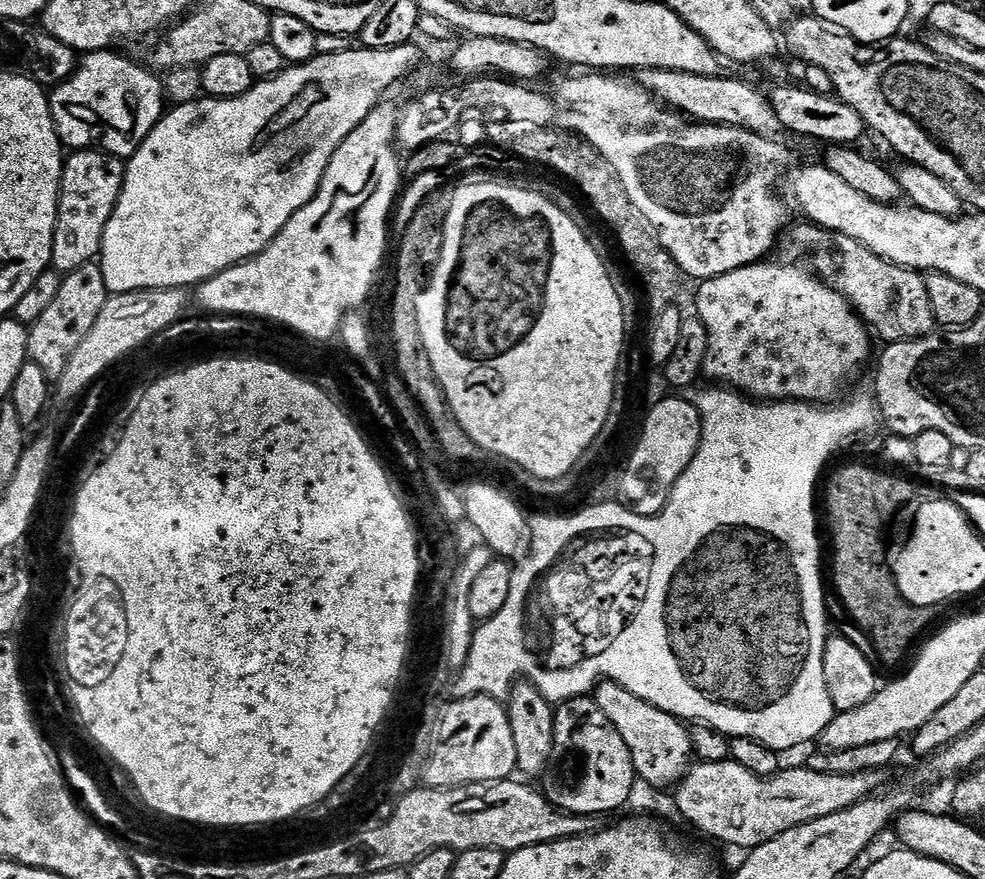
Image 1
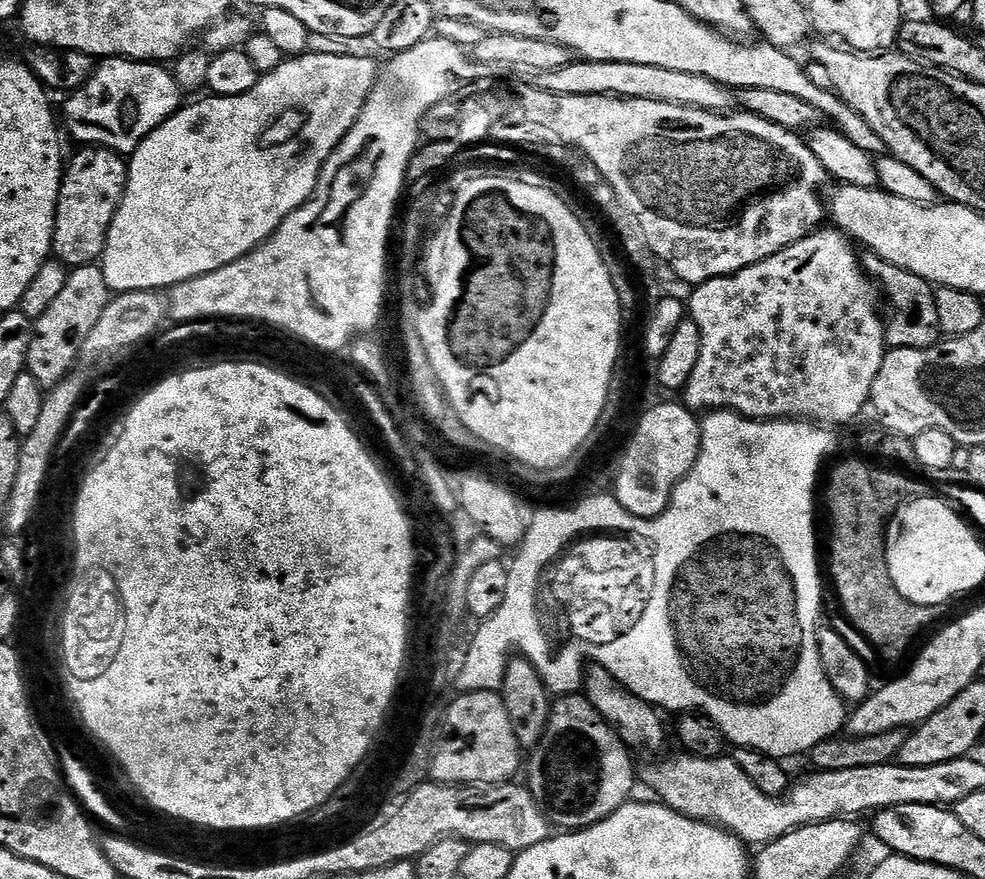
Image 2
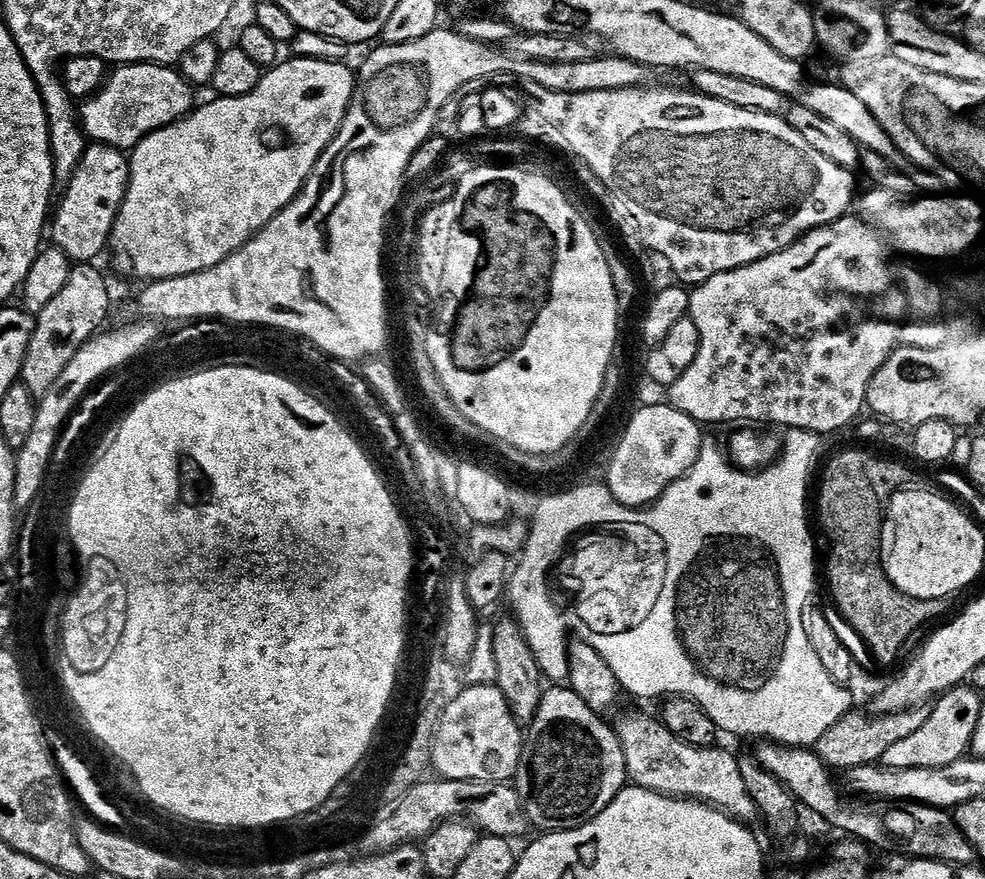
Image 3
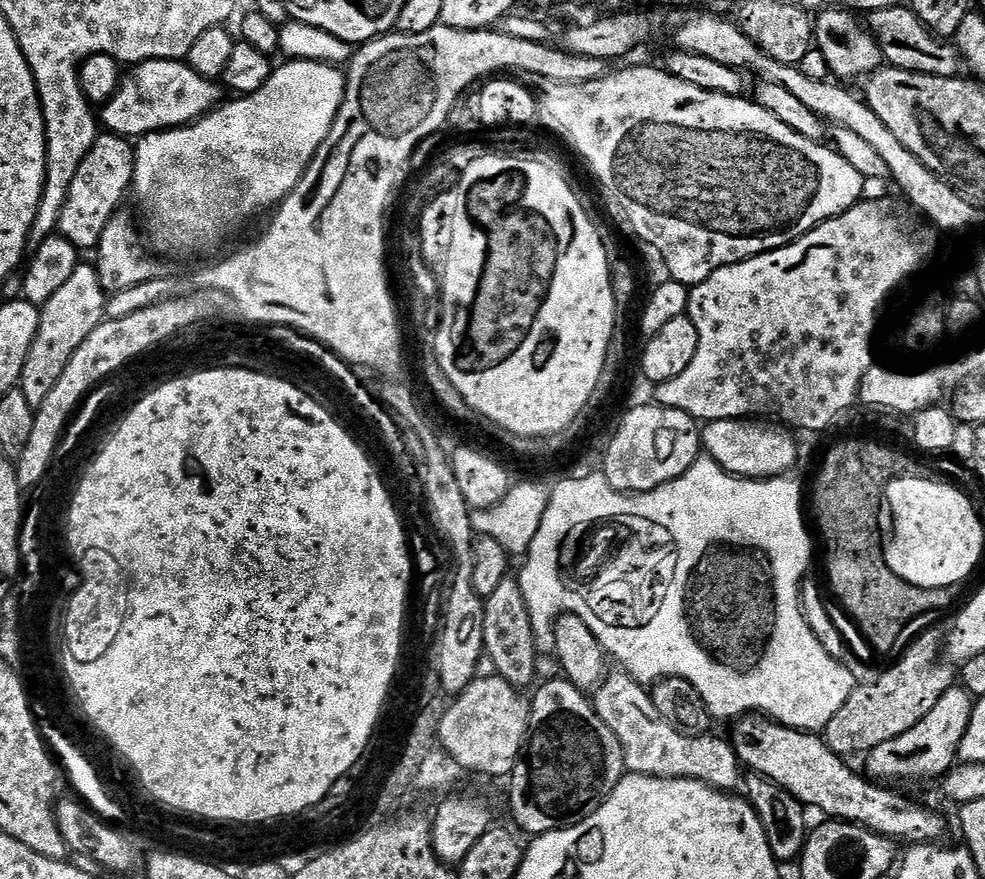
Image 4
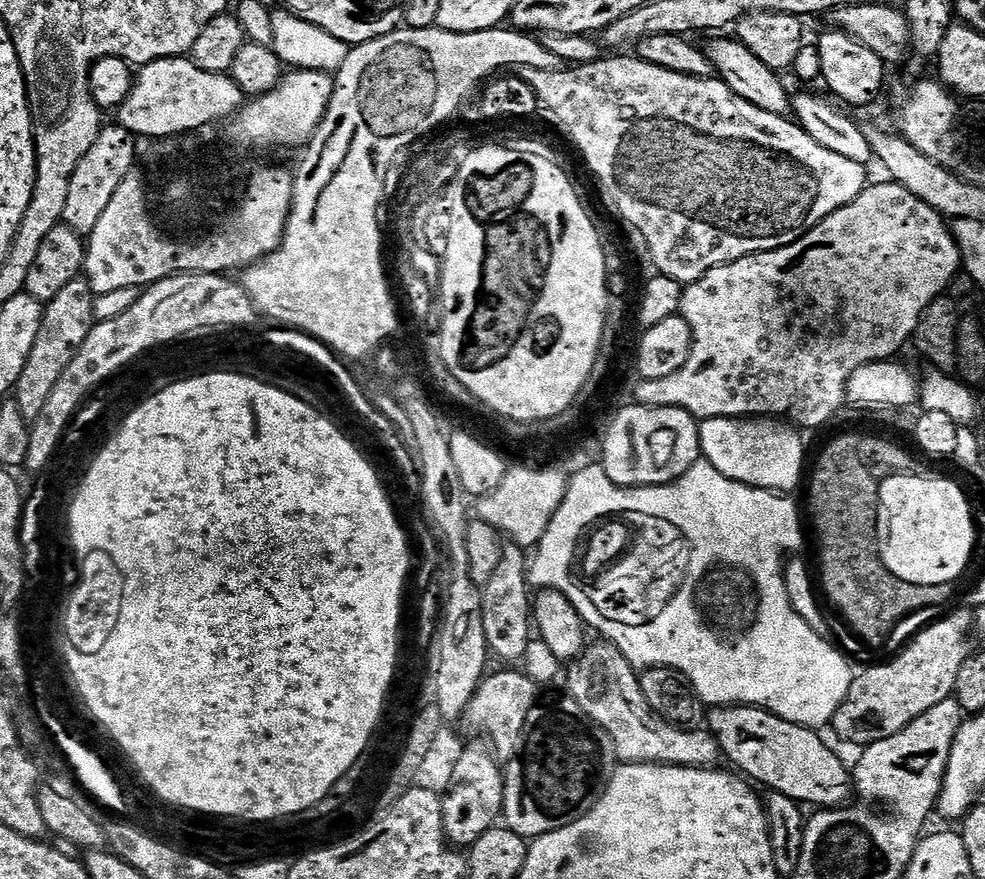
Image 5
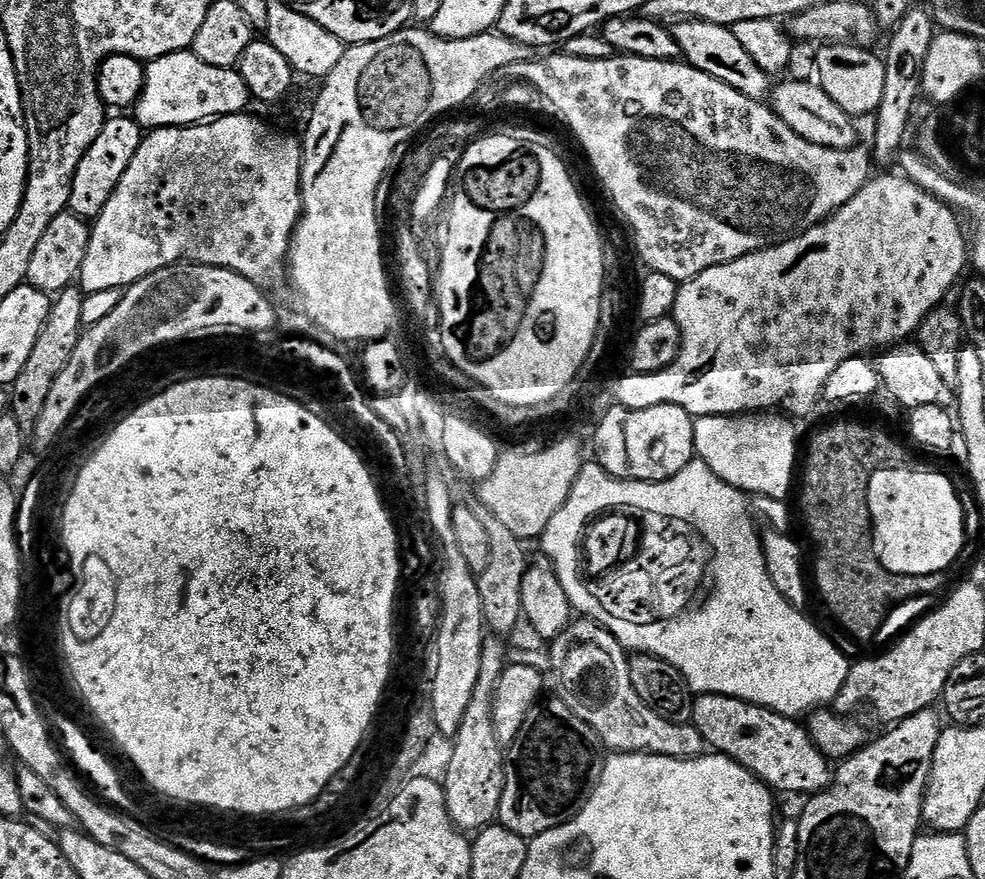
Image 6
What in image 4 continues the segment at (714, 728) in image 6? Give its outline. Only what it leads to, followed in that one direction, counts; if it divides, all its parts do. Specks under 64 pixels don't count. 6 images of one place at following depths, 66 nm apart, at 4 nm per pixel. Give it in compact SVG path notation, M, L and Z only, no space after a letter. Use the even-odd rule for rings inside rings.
M763 714L739 717L731 728L730 743L741 765L748 772L756 772L782 786L782 790L794 794L794 798L798 798L809 809L817 808L825 812L825 817L845 820L847 824L861 824L874 834L885 836L887 840L901 845L904 843L904 846L936 846L943 841L940 839L944 836L944 820L938 813L891 792L888 789L891 787L883 783L873 782L863 775L860 777L848 765L851 763L845 757L830 750L823 735L788 728Z

